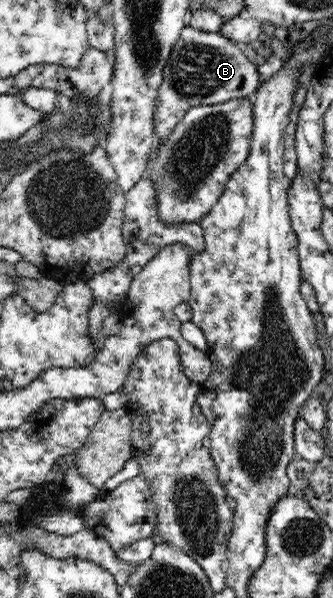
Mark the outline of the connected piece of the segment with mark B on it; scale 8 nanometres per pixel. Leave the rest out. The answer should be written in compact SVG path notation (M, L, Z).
M190 26L182 29L162 75L164 81L158 89L154 111L154 137L157 145L169 137L189 107L211 106L229 99L248 98L262 85L264 77L258 72L258 66L242 52L241 45L232 43L221 33L200 31Z

